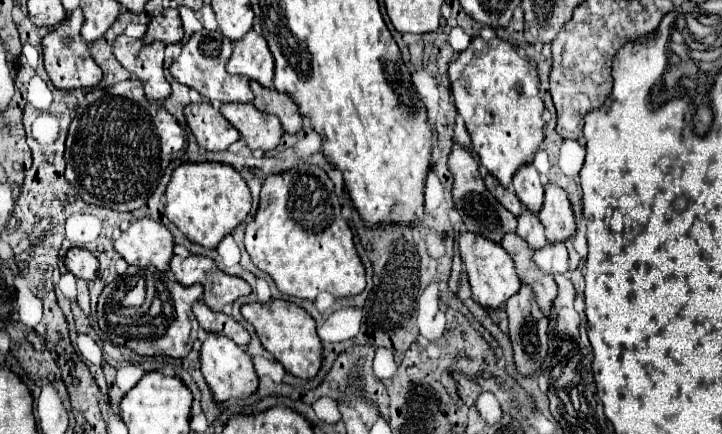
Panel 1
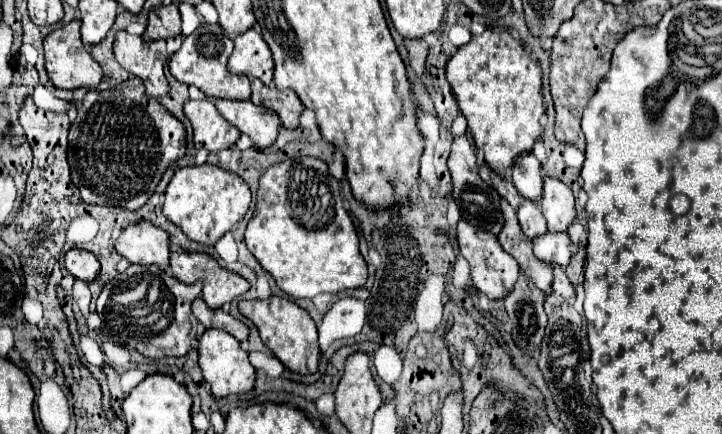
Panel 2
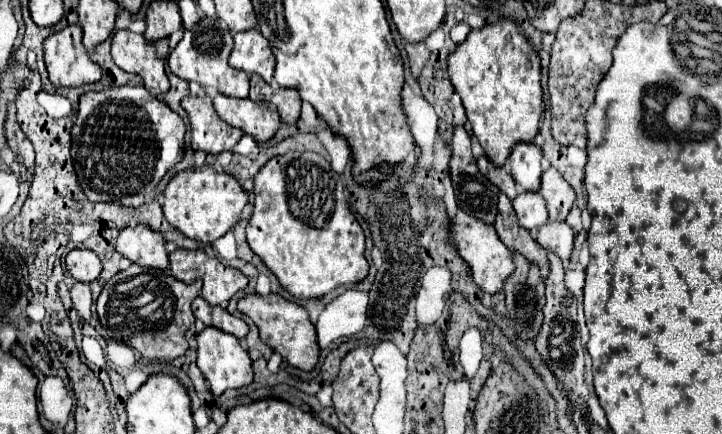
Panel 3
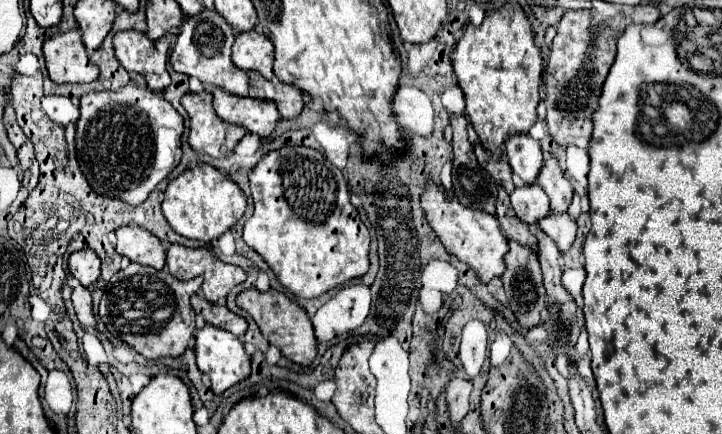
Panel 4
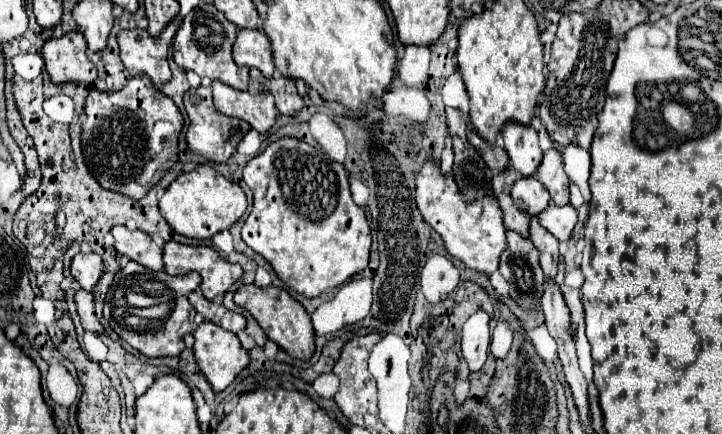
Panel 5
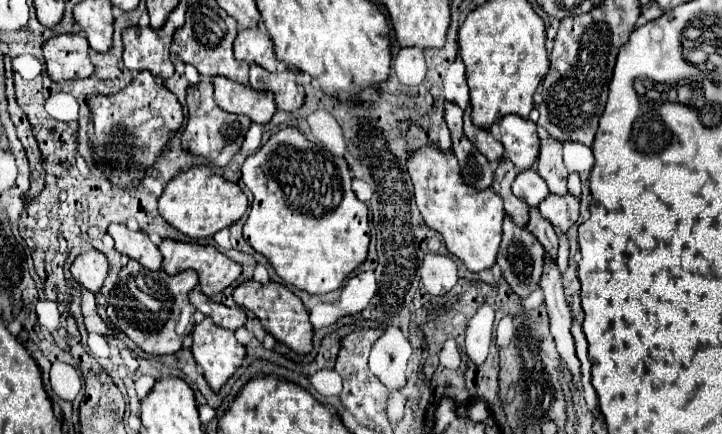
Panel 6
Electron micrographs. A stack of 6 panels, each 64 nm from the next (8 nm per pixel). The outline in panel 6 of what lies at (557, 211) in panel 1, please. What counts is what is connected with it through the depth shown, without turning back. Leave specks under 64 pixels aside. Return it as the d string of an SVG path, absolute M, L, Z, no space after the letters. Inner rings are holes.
M546 140L540 146L538 162L534 164L534 170L546 180L552 194L568 194L566 178L568 172L562 164L562 144L558 140Z

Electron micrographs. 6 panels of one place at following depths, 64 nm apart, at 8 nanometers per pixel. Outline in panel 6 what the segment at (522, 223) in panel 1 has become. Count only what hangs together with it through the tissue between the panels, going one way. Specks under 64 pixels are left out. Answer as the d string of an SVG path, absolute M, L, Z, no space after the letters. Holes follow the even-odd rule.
M526 170L520 172L512 184L512 192L514 196L518 196L520 200L524 200L530 208L538 208L540 200L544 200L544 196L550 194L548 186L544 184L544 180L534 172L534 170Z

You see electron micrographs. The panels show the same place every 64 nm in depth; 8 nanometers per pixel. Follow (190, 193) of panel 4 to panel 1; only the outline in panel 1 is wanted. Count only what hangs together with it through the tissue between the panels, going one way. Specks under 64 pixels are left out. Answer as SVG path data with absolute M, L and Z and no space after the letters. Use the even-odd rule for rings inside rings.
M184 162L174 168L166 188L166 216L192 242L216 248L250 212L252 198L244 178L226 162Z

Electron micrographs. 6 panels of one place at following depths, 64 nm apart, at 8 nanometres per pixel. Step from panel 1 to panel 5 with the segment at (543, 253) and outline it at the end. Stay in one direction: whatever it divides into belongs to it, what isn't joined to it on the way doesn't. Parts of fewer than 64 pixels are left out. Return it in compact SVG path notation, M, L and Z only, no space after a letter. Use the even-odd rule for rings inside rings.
M550 204L540 216L538 216L540 224L552 232L554 238L558 238L560 242L568 242L570 236L572 236L572 230L576 226L576 220L578 220L578 212L566 204L566 206L556 206L556 204Z

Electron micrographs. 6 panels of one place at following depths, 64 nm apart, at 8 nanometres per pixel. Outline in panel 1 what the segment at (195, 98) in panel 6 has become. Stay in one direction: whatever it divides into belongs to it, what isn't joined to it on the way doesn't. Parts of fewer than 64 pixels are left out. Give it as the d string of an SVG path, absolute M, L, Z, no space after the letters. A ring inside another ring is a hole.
M210 102L186 106L184 116L198 140L198 146L204 150L226 150L232 142L240 140L240 132Z

